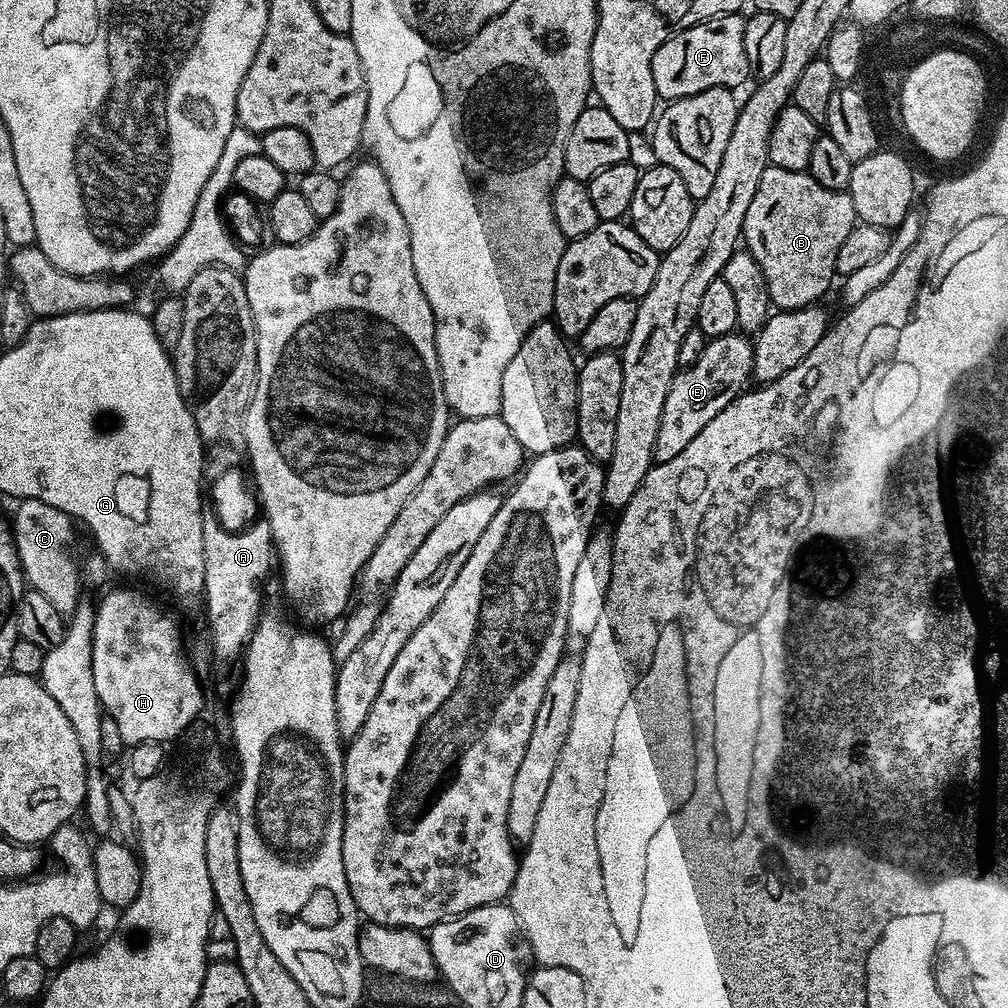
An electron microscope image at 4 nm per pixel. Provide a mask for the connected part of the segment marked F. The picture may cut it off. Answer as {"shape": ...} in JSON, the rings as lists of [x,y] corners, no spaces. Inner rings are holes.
{"shape":[[[740,12],[715,16],[705,20],[703,24],[695,24],[686,30],[676,32],[654,54],[650,65],[650,79],[656,95],[661,101],[671,102],[681,100],[694,94],[702,94],[702,90],[711,88],[739,89],[743,80],[749,79],[748,63],[746,62],[746,26],[745,17]]]}

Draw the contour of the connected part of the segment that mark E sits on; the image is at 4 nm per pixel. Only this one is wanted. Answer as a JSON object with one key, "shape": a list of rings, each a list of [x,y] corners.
{"shape":[[[736,330],[727,332],[722,337],[709,339],[695,362],[681,367],[677,371],[676,375],[672,377],[670,390],[666,394],[666,406],[662,406],[662,418],[658,422],[658,438],[654,438],[653,461],[667,462],[675,455],[682,454],[682,450],[686,450],[686,446],[690,446],[690,442],[694,442],[694,438],[698,438],[702,426],[706,426],[706,422],[710,422],[710,418],[714,418],[719,412],[726,410],[726,406],[730,406],[730,402],[745,391],[749,385],[748,380],[750,382],[750,375],[753,373],[752,346],[753,341],[747,335]]]}

